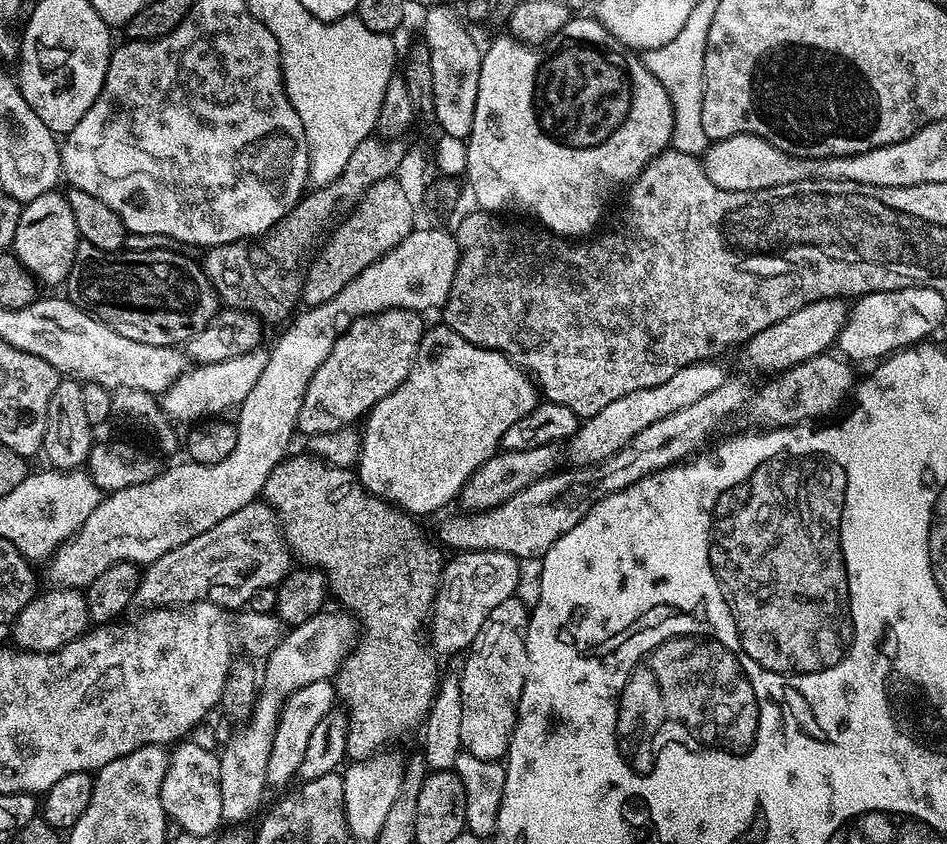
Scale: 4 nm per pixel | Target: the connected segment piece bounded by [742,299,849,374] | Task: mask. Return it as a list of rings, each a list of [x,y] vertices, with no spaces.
[[[843,299],[810,302],[810,306],[802,306],[802,310],[782,318],[782,322],[774,322],[774,326],[766,326],[766,330],[744,341],[744,360],[756,372],[779,374],[810,358],[825,355],[840,335],[848,310],[849,305]]]

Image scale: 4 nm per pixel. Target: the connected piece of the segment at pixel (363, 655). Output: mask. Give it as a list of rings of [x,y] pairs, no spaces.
[[[310,454],[304,456],[289,455],[280,461],[280,464],[273,469],[272,473],[266,478],[262,491],[263,499],[269,508],[278,517],[279,529],[282,533],[284,543],[290,549],[291,555],[296,556],[301,565],[309,568],[315,568],[324,573],[326,577],[326,588],[329,593],[336,595],[336,600],[341,609],[345,613],[354,617],[355,623],[359,628],[358,639],[353,643],[352,651],[344,657],[334,675],[335,695],[338,697],[339,703],[347,713],[348,729],[346,729],[346,756],[349,761],[366,760],[369,756],[377,755],[381,751],[380,748],[387,740],[392,740],[395,736],[400,736],[403,732],[408,732],[417,727],[423,721],[425,712],[432,704],[433,695],[438,687],[438,675],[436,676],[436,660],[437,657],[420,641],[420,631],[425,631],[426,625],[430,620],[432,611],[432,601],[436,599],[436,589],[440,587],[440,573],[442,571],[442,559],[420,537],[420,532],[416,529],[417,521],[411,515],[405,514],[395,507],[389,506],[379,497],[371,496],[368,492],[360,487],[359,481],[355,475],[347,468],[333,468],[325,464],[322,460],[315,458]]]

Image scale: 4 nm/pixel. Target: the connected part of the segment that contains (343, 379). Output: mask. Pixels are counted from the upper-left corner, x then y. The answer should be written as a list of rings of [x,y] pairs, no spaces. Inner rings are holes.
[[[391,308],[358,318],[334,342],[304,391],[296,427],[305,437],[336,432],[355,425],[404,378],[425,331],[415,312]]]

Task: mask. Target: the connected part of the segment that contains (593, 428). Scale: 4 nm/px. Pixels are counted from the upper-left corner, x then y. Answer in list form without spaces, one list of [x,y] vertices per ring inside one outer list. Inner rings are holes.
[[[715,359],[699,360],[696,364],[678,370],[678,374],[666,378],[666,382],[658,382],[658,386],[634,390],[634,394],[622,394],[622,398],[610,402],[610,406],[587,417],[577,427],[576,433],[566,444],[567,459],[569,456],[571,463],[576,466],[602,462],[610,458],[610,454],[622,450],[622,446],[626,446],[626,442],[630,442],[634,434],[639,434],[646,430],[646,426],[658,422],[658,418],[666,418],[666,414],[674,414],[674,410],[682,410],[682,406],[690,406],[690,402],[698,402],[698,398],[718,390],[718,386],[722,386],[726,379],[726,372],[722,365],[716,363],[720,362]]]

